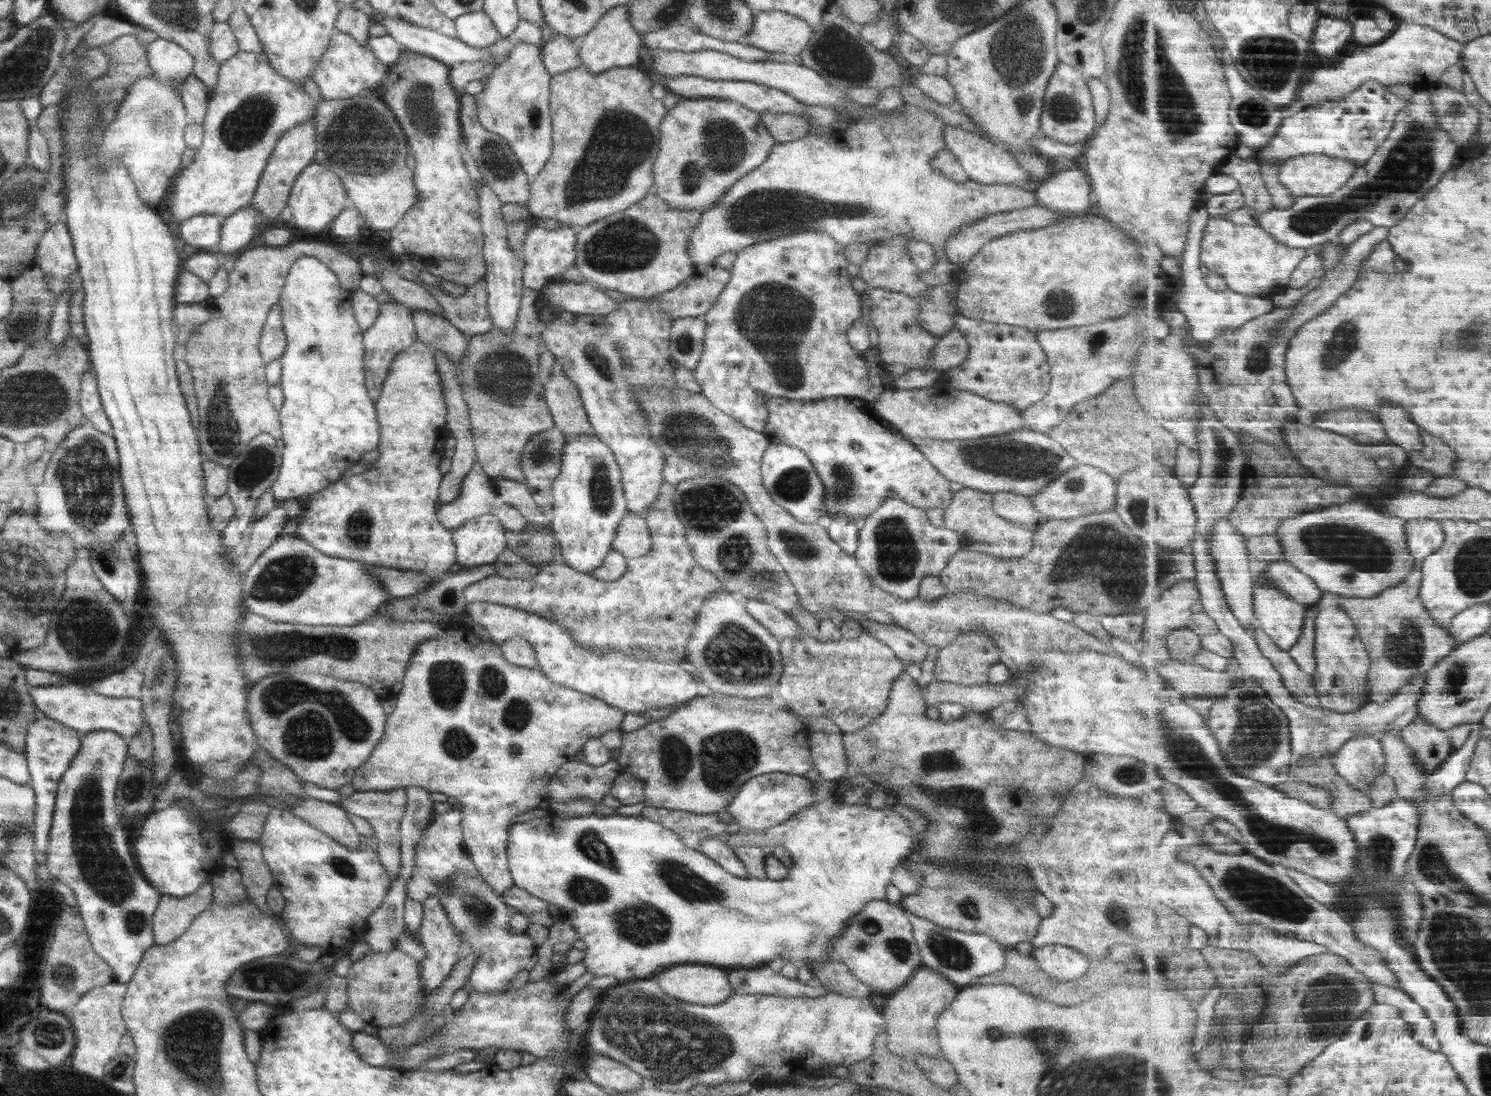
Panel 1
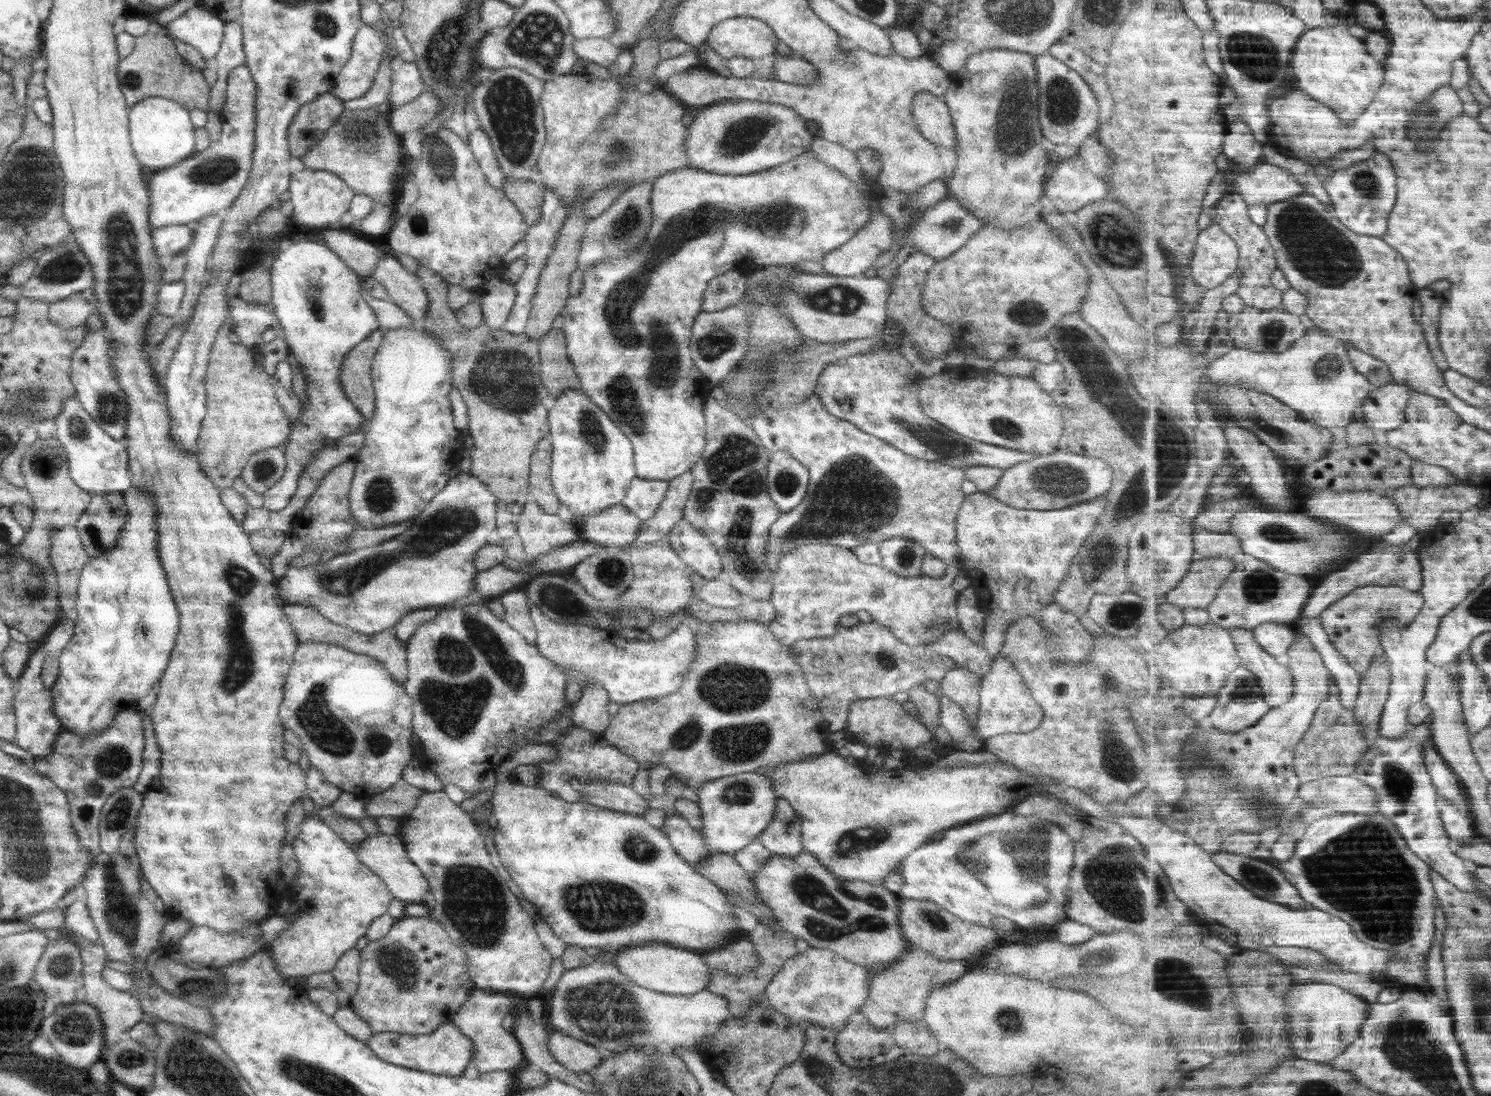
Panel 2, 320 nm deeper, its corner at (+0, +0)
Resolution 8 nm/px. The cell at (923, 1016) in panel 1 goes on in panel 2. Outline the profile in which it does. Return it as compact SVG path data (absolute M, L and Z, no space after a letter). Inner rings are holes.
M911 947L896 962L870 977L869 993L861 1006L861 1014L876 1030L890 1031L900 1020L924 1021L924 1009L929 992L960 978L971 966L967 960L940 960L932 954Z

